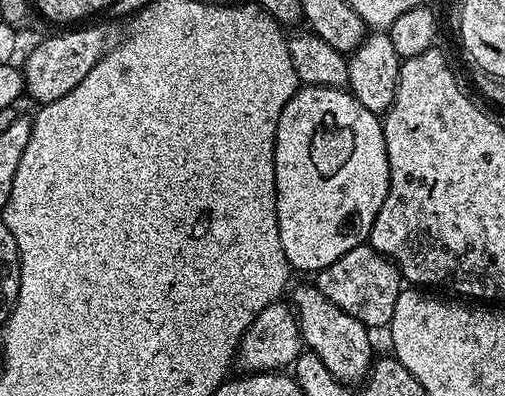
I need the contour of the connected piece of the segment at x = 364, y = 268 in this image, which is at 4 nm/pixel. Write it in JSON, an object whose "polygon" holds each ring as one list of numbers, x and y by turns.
{"polygon":[[368,244,351,248,351,252,339,256,335,264,316,271,315,284,323,296,331,300,331,304,343,308,347,316,355,316,355,320,370,328,388,327,395,312,395,300,399,300,403,289,401,271,397,265]]}

